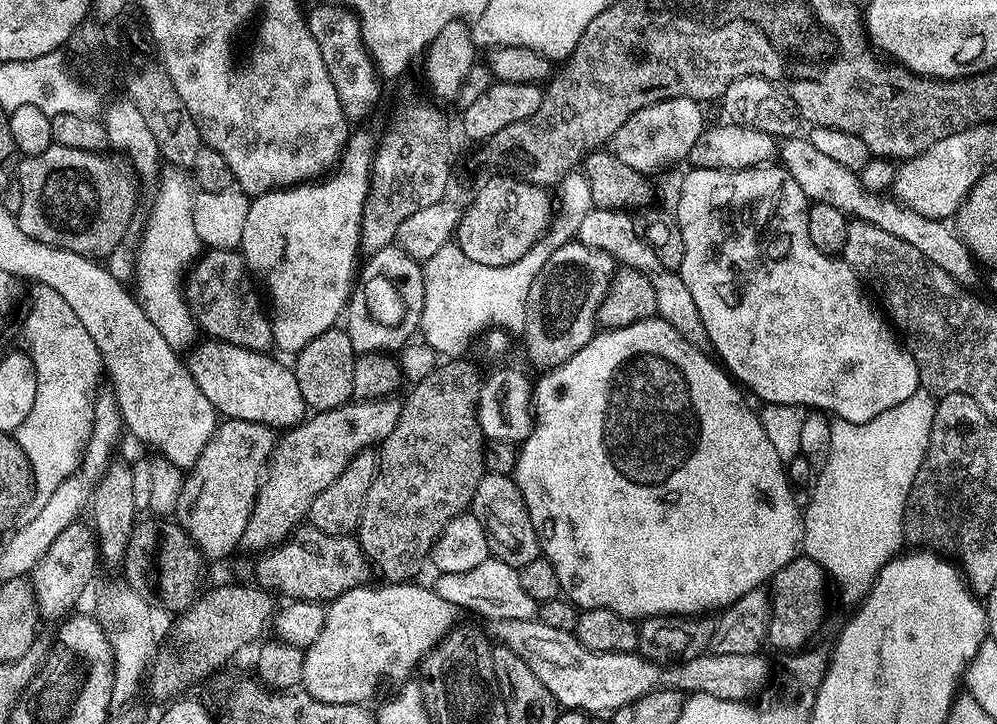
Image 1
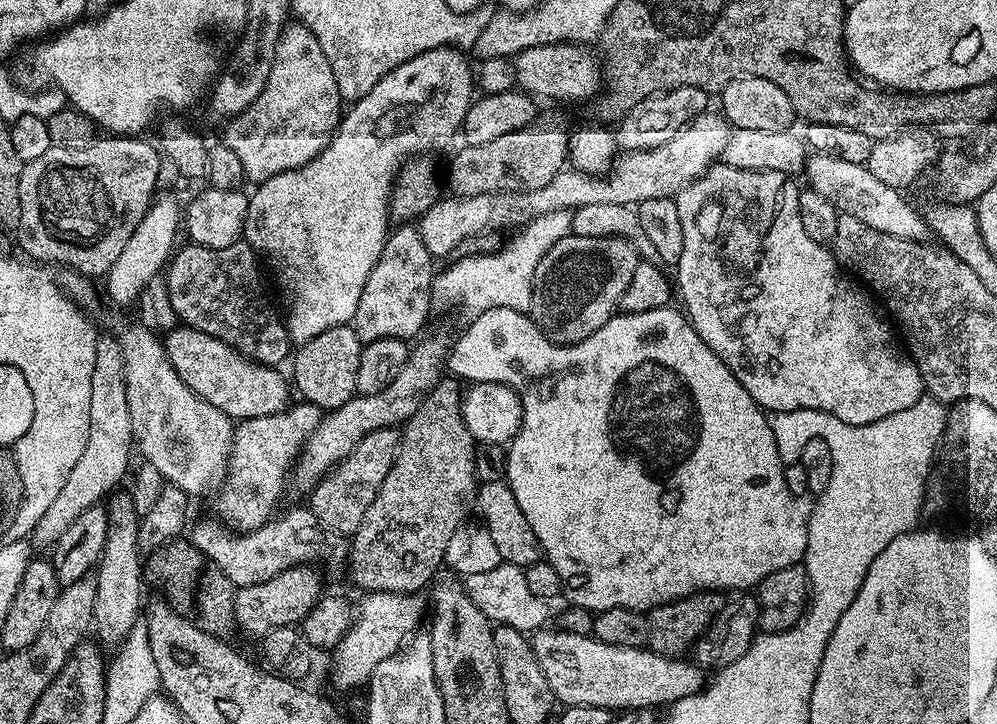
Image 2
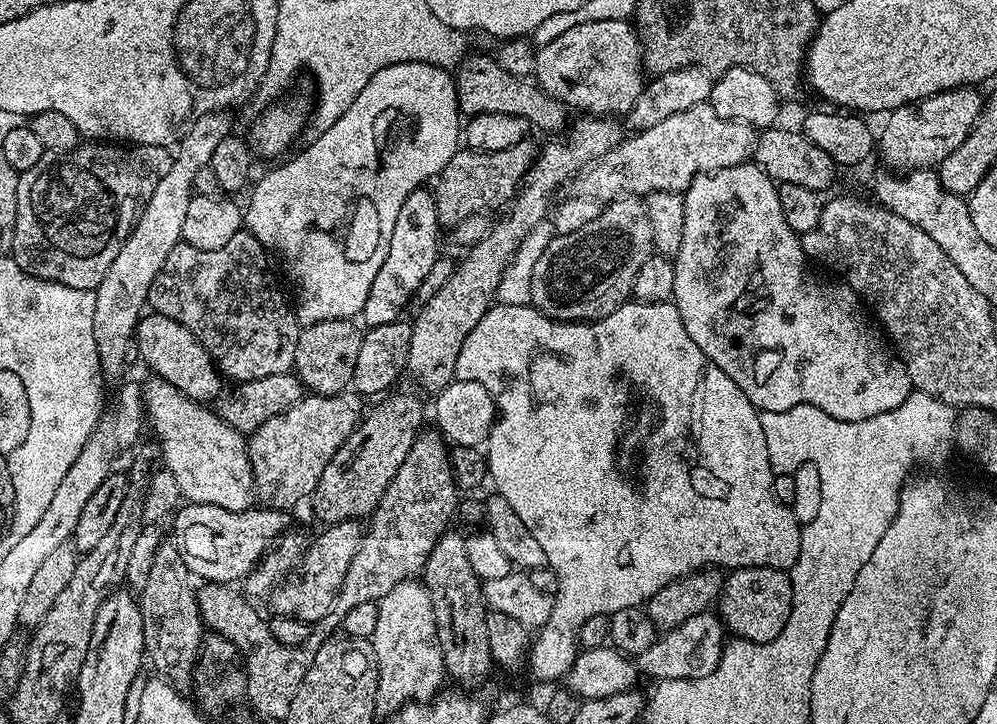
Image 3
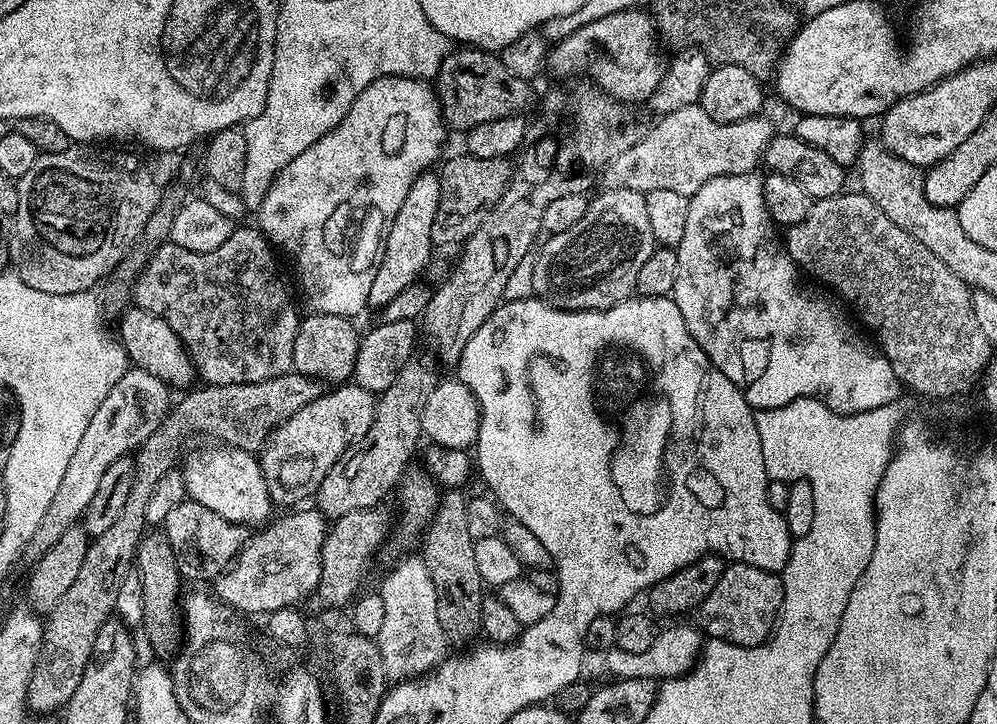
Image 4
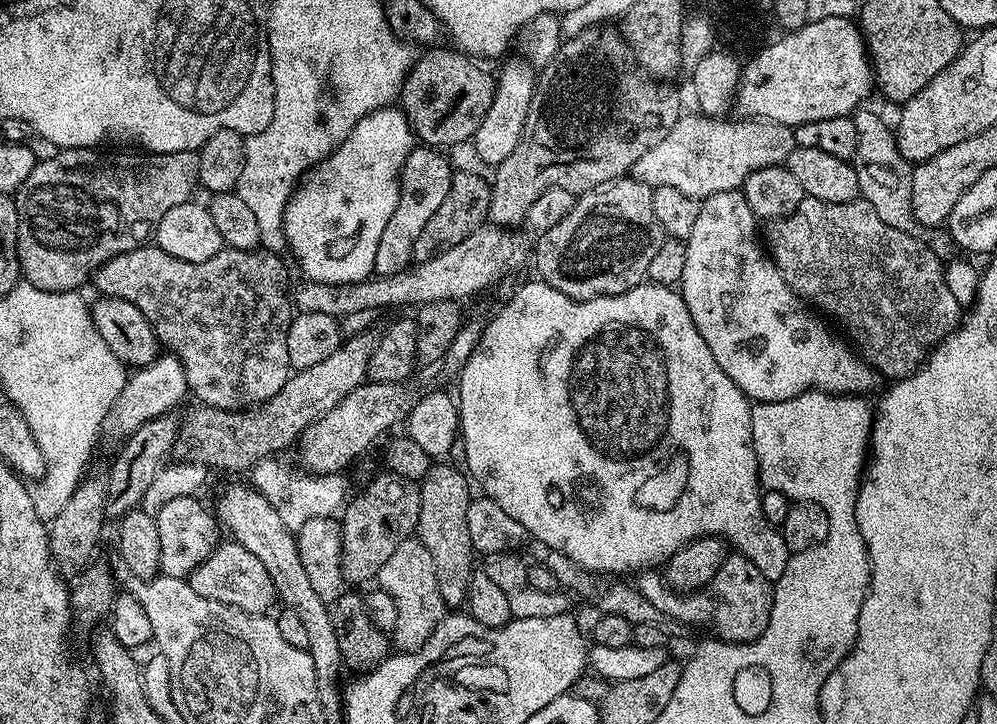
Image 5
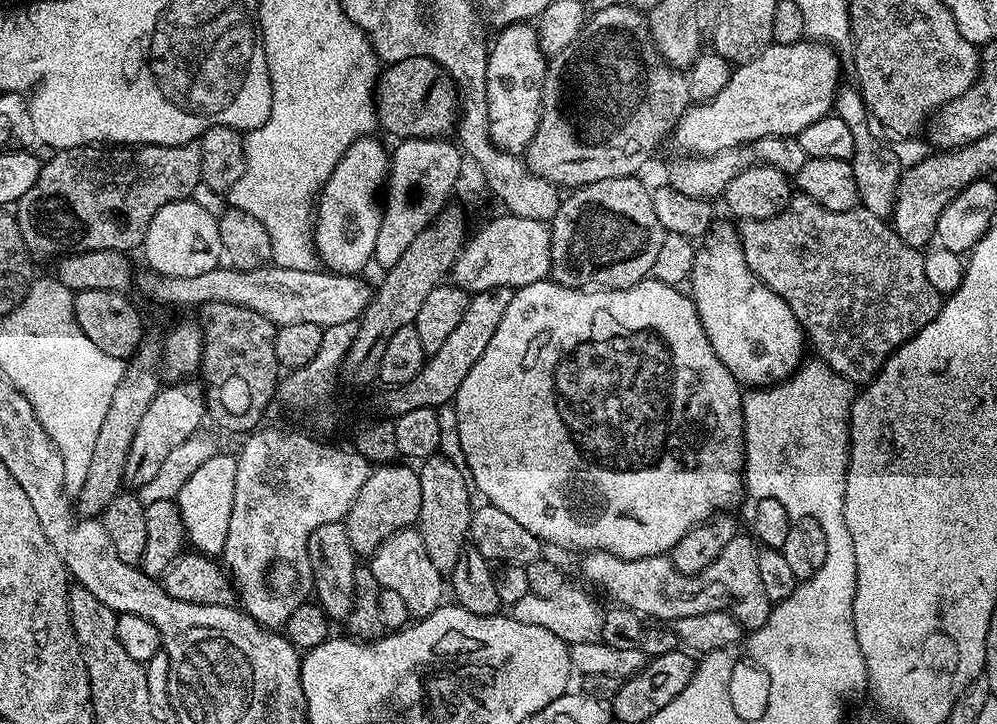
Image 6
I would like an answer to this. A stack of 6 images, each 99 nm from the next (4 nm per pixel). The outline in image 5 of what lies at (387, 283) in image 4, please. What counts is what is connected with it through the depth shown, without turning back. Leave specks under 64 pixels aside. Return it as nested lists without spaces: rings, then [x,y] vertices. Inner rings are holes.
[[[416,146],[406,158],[400,171],[398,206],[394,206],[390,222],[386,222],[386,230],[382,230],[382,238],[378,241],[378,254],[374,254],[374,273],[377,277],[393,276],[413,263],[412,251],[414,242],[418,242],[418,234],[422,234],[426,222],[434,218],[446,194],[450,194],[454,168],[448,165],[444,156],[447,155],[443,151],[431,146]]]

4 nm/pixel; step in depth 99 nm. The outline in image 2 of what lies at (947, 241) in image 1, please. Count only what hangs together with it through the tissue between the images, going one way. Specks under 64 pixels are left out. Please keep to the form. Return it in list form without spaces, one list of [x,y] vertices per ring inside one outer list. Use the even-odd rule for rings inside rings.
[[[811,153],[805,161],[805,178],[811,191],[827,198],[836,210],[845,216],[857,218],[866,226],[884,234],[893,234],[896,238],[907,240],[929,239],[928,224],[923,215],[902,196],[903,193],[892,186],[883,185],[874,177],[872,169],[865,164],[843,161],[832,155]]]

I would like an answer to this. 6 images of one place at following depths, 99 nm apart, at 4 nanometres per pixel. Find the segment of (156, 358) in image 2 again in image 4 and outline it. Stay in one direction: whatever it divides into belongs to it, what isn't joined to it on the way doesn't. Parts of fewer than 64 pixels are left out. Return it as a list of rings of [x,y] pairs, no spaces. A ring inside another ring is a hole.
[[[225,447],[220,451],[224,452],[210,457],[209,460],[192,460],[188,468],[183,469],[189,497],[206,506],[206,510],[214,510],[214,514],[226,518],[231,524],[267,525],[273,515],[274,505],[268,493],[266,478],[260,469],[259,459],[253,453],[237,448]]]

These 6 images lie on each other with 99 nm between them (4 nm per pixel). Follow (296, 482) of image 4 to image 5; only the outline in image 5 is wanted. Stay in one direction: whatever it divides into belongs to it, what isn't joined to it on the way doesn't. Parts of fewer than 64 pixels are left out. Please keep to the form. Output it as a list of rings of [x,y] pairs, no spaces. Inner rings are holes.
[[[413,382],[402,384],[359,384],[334,410],[322,414],[298,437],[299,463],[313,474],[336,474],[356,460],[383,432],[388,432],[396,423],[407,421],[408,415],[419,402],[422,389]]]

